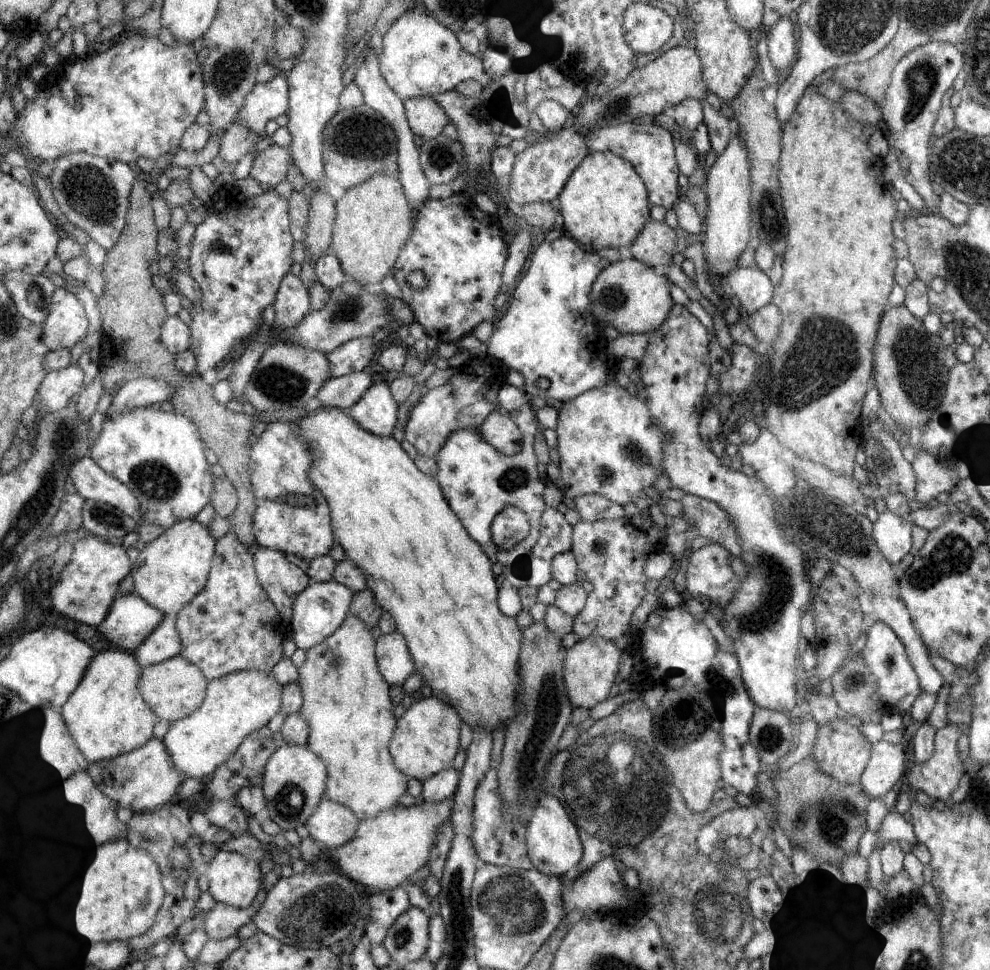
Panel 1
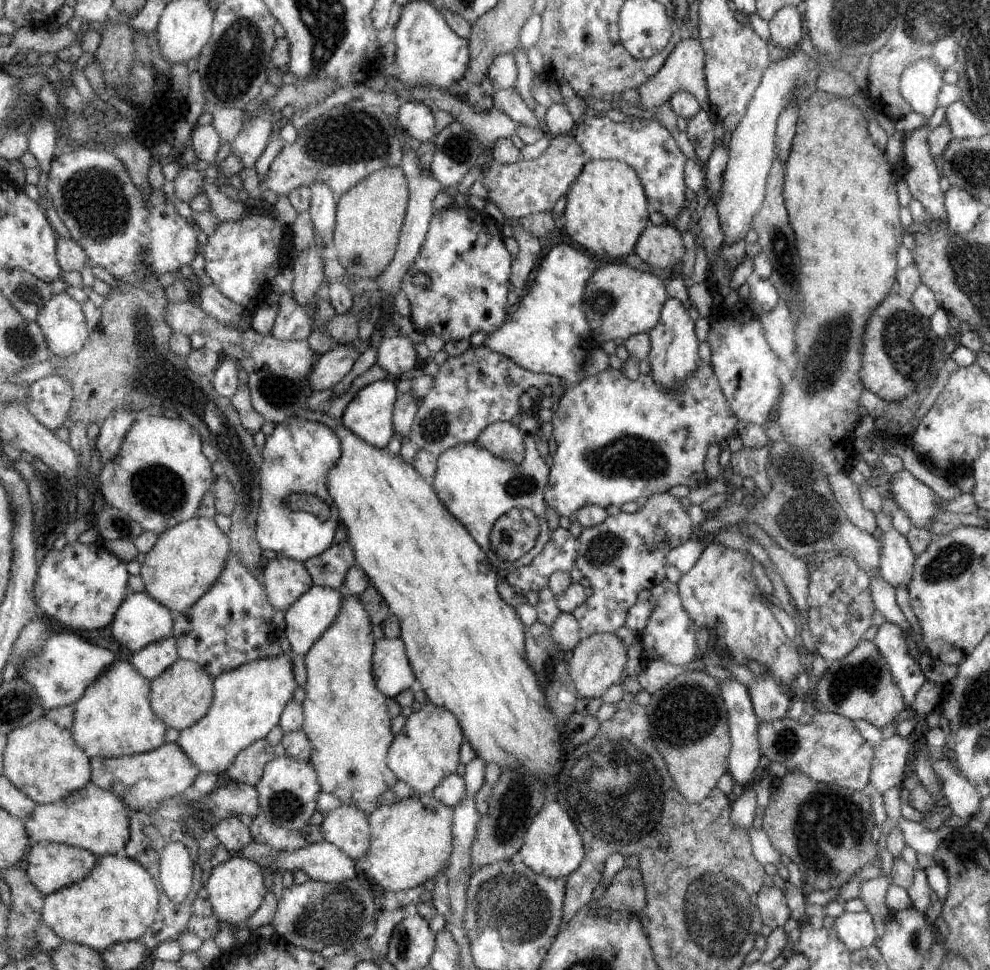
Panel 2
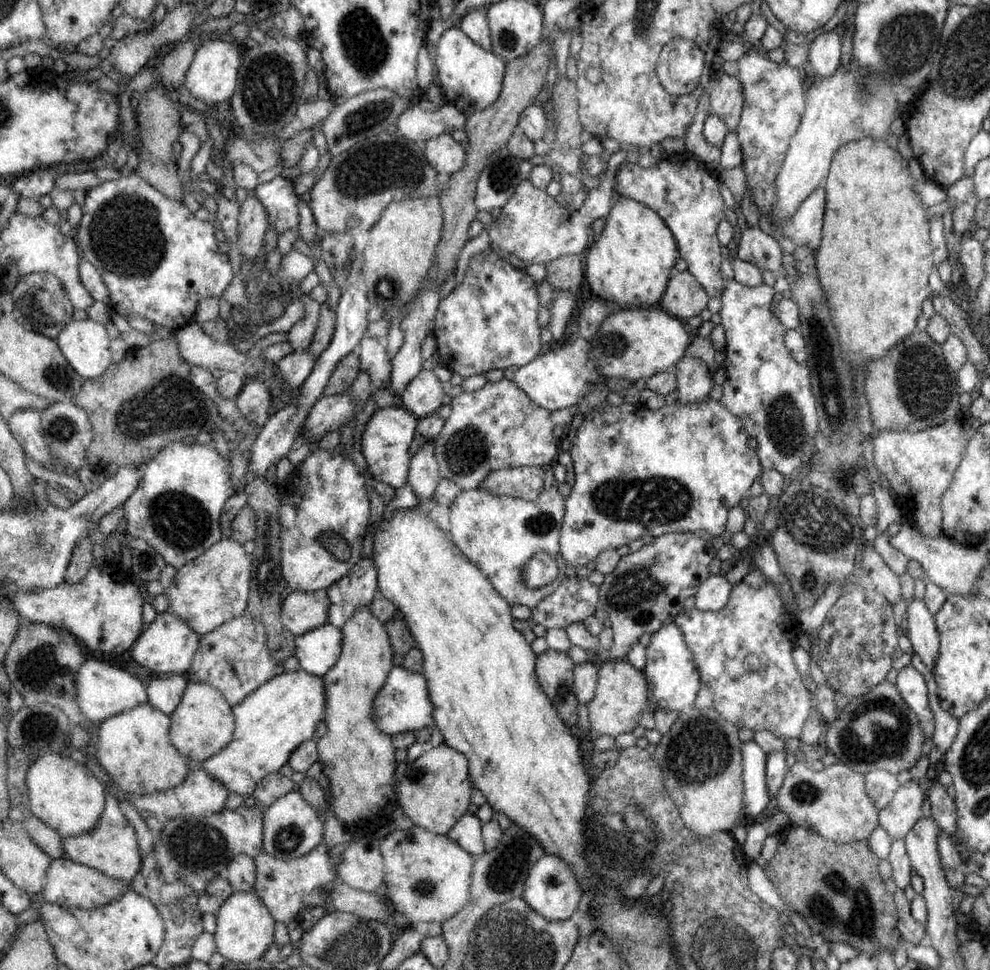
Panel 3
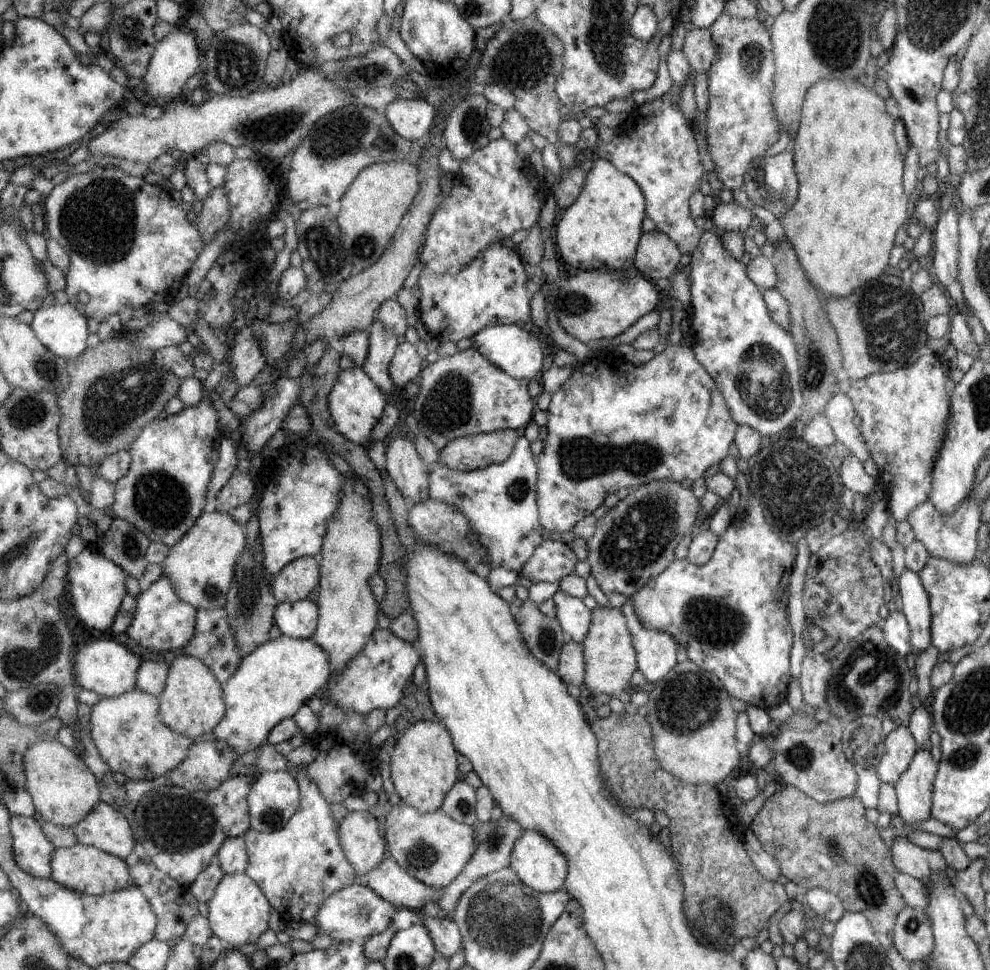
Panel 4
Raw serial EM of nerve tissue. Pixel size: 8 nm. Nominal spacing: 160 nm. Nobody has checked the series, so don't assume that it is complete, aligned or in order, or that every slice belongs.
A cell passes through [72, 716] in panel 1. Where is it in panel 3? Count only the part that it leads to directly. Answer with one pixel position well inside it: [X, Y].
[135, 748]

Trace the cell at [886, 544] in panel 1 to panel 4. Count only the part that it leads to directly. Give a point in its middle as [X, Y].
[914, 601]

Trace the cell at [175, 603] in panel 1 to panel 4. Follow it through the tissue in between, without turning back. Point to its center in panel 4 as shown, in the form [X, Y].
[203, 566]

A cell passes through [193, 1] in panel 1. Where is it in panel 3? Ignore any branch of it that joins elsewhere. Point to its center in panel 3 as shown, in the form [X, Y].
[214, 76]

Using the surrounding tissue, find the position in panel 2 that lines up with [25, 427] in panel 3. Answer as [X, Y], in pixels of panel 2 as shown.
[3, 407]

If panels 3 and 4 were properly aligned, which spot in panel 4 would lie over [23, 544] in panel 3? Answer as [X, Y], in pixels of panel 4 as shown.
[4, 524]

